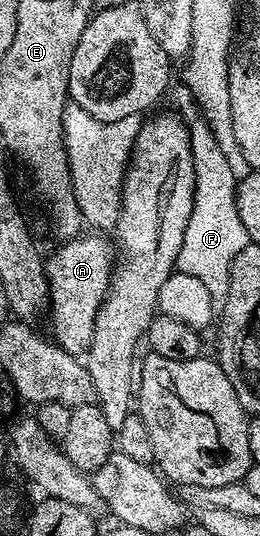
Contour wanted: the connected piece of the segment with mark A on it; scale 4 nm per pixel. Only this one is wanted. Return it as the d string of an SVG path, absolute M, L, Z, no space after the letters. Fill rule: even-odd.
M79 234L67 239L54 253L45 257L46 282L50 287L50 328L54 331L53 343L62 348L68 355L78 358L87 351L93 338L93 327L96 326L97 311L106 298L110 286L110 275L114 272L116 248L113 243L106 241L102 234Z

